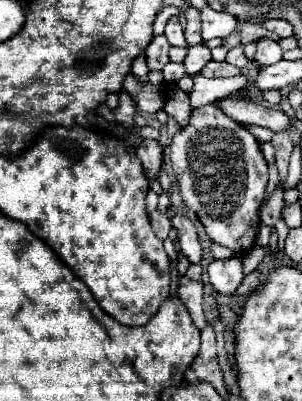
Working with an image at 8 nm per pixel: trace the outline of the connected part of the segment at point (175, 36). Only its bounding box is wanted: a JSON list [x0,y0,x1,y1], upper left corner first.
[165,16,189,48]

